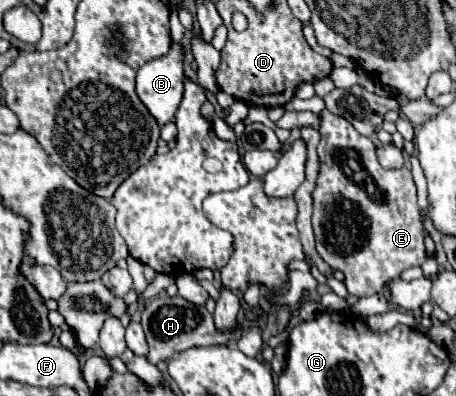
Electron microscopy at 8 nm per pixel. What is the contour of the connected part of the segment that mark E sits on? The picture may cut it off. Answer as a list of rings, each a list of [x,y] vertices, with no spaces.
[[[322,109],[320,111],[320,143],[318,143],[318,157],[320,157],[320,171],[318,171],[318,179],[316,179],[316,187],[312,191],[312,227],[314,227],[314,235],[316,235],[316,251],[318,255],[322,257],[324,263],[330,265],[332,273],[340,271],[344,273],[344,287],[348,289],[350,295],[356,295],[356,297],[366,297],[366,295],[376,295],[384,289],[386,281],[398,277],[404,269],[408,267],[420,267],[424,261],[426,261],[426,247],[424,247],[424,229],[422,229],[422,219],[420,219],[420,207],[418,207],[418,201],[416,201],[416,185],[414,185],[414,179],[412,179],[412,173],[410,169],[386,169],[380,165],[378,161],[378,155],[376,155],[376,145],[372,143],[372,139],[360,135],[354,125],[350,121],[346,121],[344,117],[340,115],[334,115],[330,113],[328,109]]]

